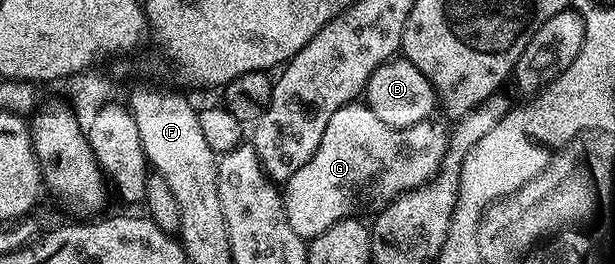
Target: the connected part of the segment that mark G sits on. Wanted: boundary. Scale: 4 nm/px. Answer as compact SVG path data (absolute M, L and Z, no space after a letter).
M365 102L345 104L328 119L315 154L281 190L292 231L303 239L316 238L337 221L355 216L361 205L385 207L401 193L427 185L442 166L447 140L448 129L438 119L397 129L378 119Z

